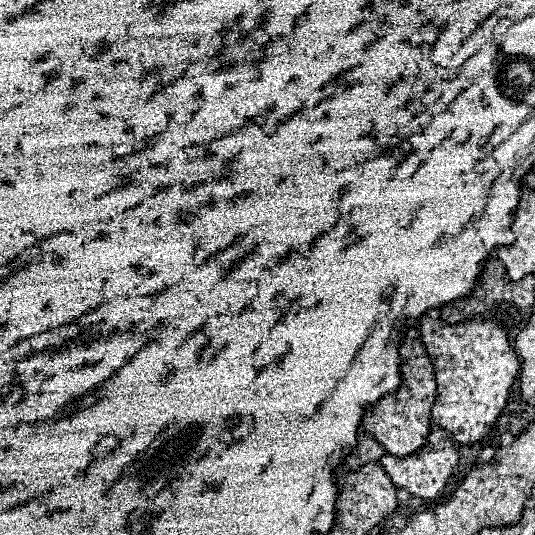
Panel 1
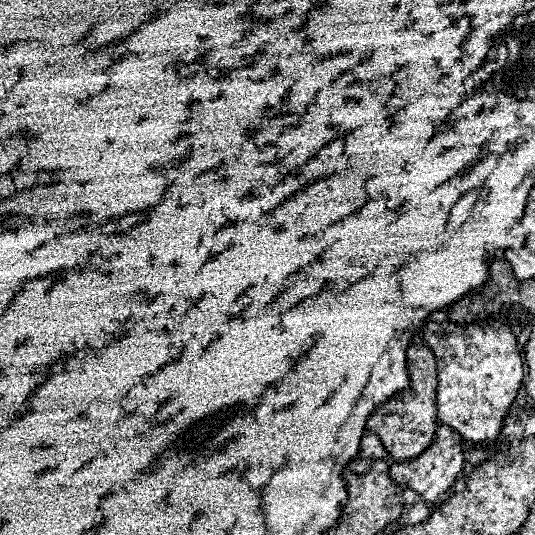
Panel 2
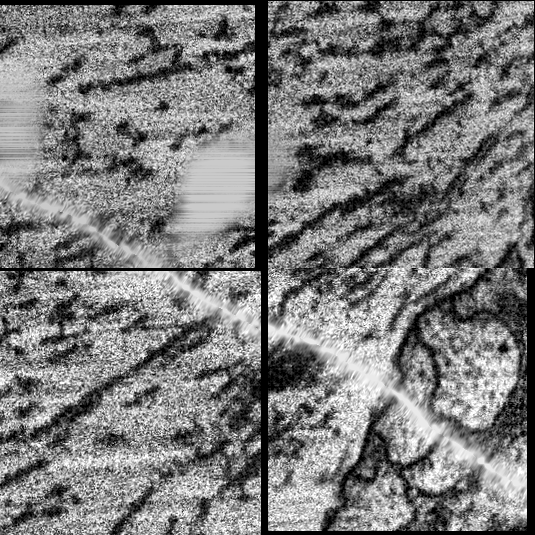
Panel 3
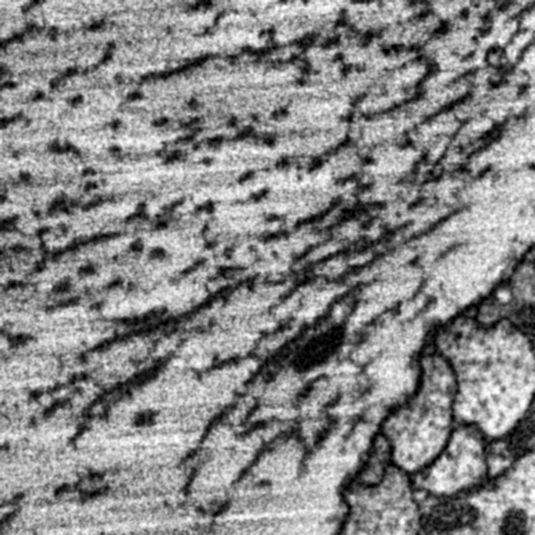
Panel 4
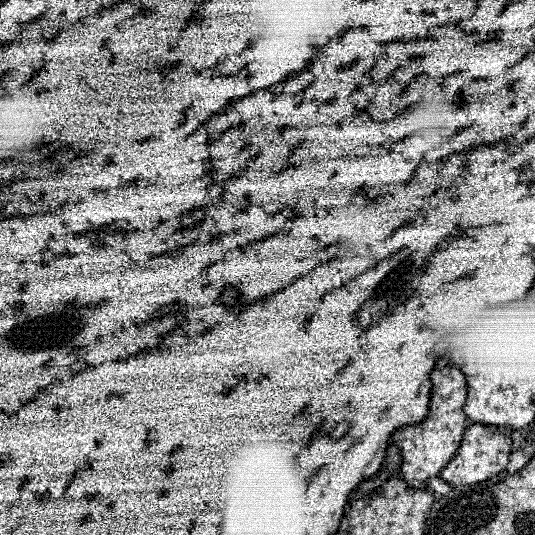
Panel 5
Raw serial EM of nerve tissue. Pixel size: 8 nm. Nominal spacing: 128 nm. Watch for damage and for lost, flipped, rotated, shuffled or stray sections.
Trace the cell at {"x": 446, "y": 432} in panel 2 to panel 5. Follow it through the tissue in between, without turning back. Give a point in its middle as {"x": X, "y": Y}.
{"x": 485, "y": 451}

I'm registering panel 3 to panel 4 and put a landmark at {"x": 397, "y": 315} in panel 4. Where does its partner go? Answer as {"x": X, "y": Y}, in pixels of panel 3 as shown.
{"x": 383, "y": 307}

